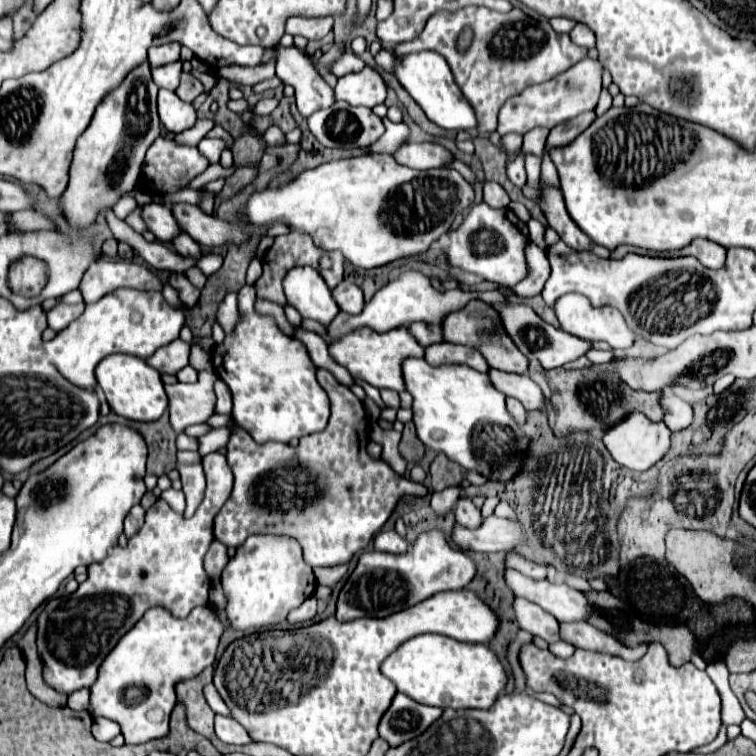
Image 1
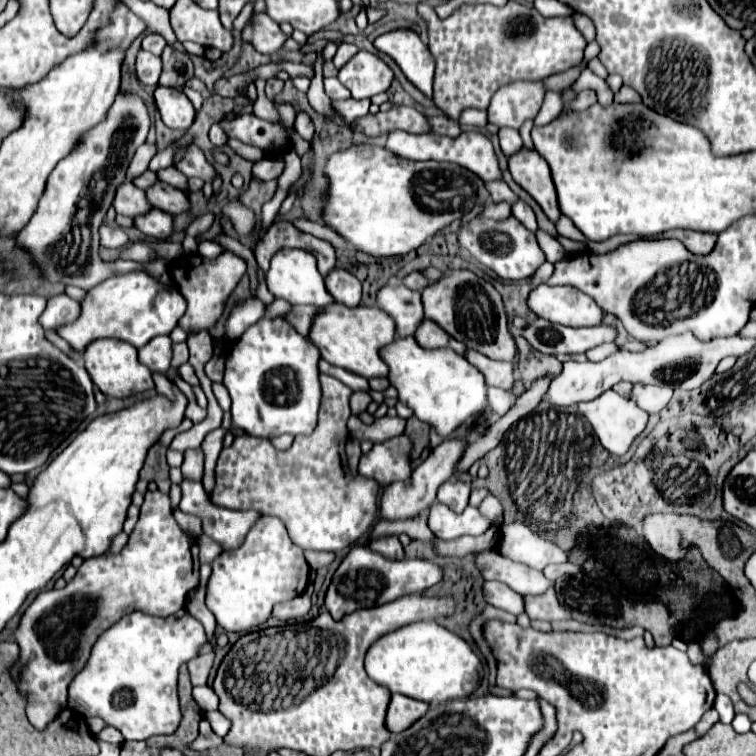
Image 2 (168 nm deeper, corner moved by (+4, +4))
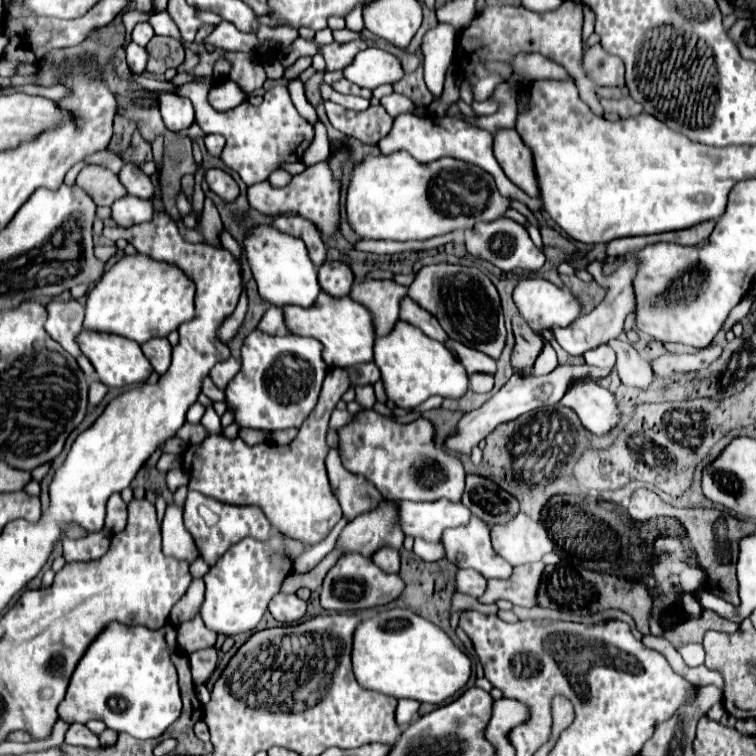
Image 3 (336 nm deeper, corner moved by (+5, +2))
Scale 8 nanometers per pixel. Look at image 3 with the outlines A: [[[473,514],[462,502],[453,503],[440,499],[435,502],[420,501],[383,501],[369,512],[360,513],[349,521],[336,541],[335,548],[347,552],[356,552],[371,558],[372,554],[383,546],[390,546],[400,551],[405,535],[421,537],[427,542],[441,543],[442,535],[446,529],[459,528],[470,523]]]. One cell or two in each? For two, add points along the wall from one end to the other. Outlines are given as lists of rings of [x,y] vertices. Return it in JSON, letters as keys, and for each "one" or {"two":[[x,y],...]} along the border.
{"A":{"two":[[397,501],[400,527],[405,534]]}}

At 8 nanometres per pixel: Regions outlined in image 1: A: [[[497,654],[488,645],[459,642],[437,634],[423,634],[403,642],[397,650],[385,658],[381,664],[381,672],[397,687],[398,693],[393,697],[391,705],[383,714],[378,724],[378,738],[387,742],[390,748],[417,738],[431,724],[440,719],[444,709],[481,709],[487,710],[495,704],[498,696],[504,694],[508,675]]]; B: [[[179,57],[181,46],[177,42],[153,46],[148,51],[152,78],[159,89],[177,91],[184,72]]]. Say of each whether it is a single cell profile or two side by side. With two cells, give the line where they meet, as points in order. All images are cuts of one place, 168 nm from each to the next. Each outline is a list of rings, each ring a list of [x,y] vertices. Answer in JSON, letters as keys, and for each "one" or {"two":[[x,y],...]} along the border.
{"A":{"two":[[398,693],[406,693],[420,703],[438,706],[443,709]]},"B":{"two":[[179,61],[173,61],[152,68]]}}

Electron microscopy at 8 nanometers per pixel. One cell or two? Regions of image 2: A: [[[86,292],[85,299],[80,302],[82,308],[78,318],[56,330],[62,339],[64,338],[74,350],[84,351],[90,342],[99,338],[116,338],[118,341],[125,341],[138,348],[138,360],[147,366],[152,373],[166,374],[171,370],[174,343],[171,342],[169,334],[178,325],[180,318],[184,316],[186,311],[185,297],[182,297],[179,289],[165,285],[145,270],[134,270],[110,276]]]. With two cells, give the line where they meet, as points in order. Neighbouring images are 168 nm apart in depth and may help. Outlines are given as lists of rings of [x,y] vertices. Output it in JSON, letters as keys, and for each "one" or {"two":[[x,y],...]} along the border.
{"A":{"two":[[168,335],[156,335],[138,348]]}}

